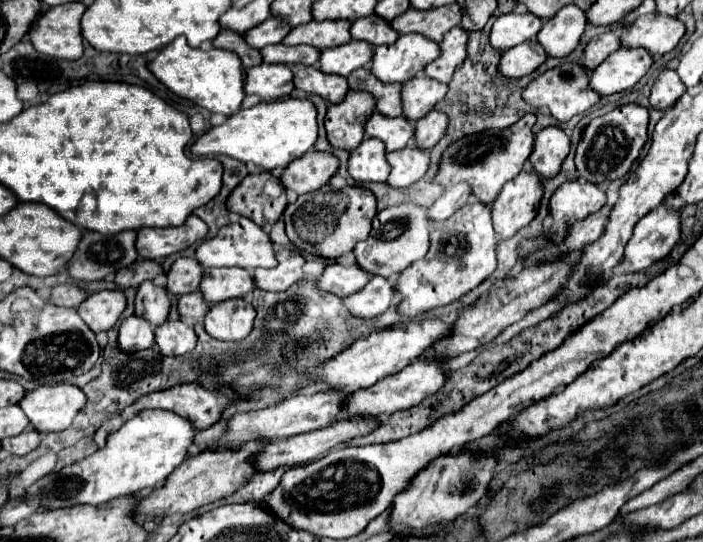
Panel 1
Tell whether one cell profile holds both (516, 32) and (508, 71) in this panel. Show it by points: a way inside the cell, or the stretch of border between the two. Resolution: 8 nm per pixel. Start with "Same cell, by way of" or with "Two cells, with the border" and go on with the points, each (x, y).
Two cells, with the border (502, 52), (508, 51), (509, 49), (511, 49), (511, 47), (516, 47), (521, 43), (526, 43), (530, 40), (535, 41)

